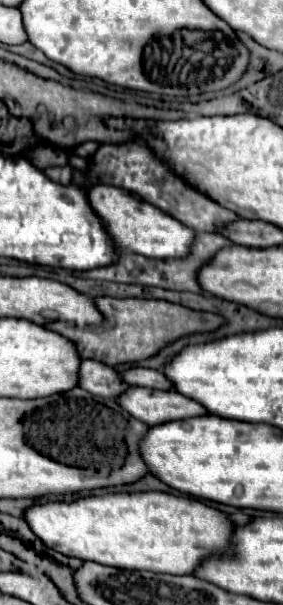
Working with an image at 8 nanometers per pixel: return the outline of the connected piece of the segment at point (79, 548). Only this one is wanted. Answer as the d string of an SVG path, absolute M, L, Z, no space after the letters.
M160 491L104 493L74 501L50 501L24 509L22 517L46 547L62 555L110 567L174 575L188 575L202 557L222 551L234 527L224 513L198 499Z

